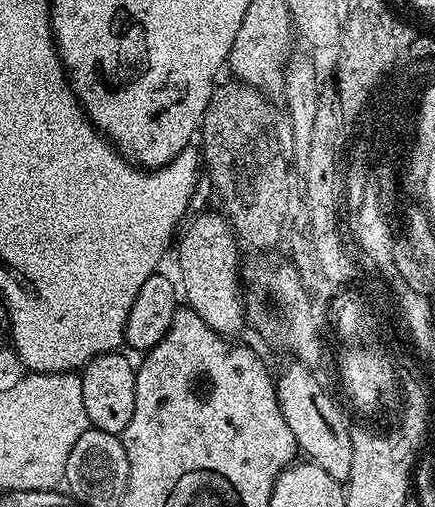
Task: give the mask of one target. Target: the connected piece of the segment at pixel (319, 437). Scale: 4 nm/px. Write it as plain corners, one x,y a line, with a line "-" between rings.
299,364
289,366
275,378
277,399
281,405
287,424
297,441
298,451
308,461
321,466
323,472
331,475
336,482
344,483
351,472
351,442
354,433
350,419
345,419
343,411
337,407
337,402
321,387
321,382

